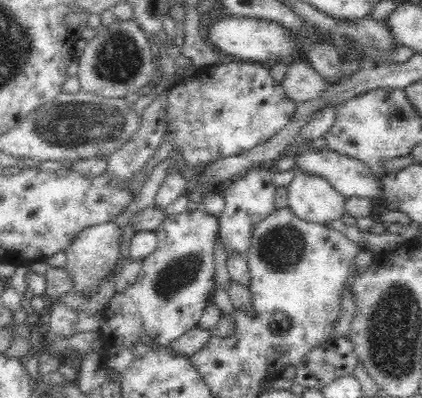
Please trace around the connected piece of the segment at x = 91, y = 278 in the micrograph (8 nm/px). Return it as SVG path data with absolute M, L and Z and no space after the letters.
M106 222L100 225L93 225L80 231L75 235L72 243L65 249L66 260L63 268L73 279L73 290L76 294L90 294L98 287L102 277L112 273L118 258L122 257L118 252L122 232L118 230L116 222Z

